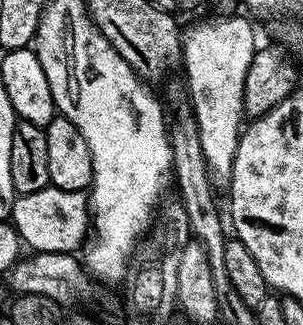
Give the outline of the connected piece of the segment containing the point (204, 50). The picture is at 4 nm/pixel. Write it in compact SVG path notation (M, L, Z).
M241 16L205 20L182 33L182 69L186 91L197 122L197 140L203 148L209 181L214 189L228 189L233 177L235 150L243 131L243 86L257 49L255 32Z

